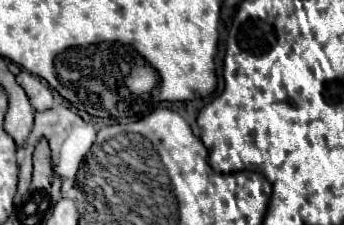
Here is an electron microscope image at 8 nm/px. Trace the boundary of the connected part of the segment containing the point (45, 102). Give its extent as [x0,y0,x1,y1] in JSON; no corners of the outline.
[17,72,53,110]

